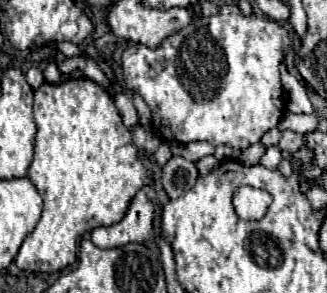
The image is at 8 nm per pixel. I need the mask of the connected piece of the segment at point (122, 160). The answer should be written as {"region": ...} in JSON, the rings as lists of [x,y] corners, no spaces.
{"region":[[[70,78],[62,84],[42,84],[34,92],[34,122],[38,134],[28,178],[42,196],[44,208],[36,228],[26,236],[16,254],[16,266],[30,272],[58,272],[74,264],[78,240],[96,226],[120,222],[134,194],[150,180],[144,164],[138,160],[138,148],[132,142],[132,134],[120,120],[114,100],[96,82],[88,78]]]}

